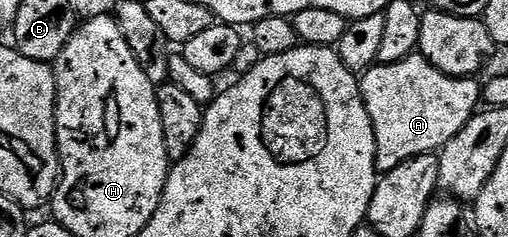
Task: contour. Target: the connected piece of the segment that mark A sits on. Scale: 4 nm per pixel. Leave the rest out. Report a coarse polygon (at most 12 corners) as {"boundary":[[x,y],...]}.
{"boundary":[[418,54],[362,73],[383,174],[438,153],[481,104],[478,79]]}

